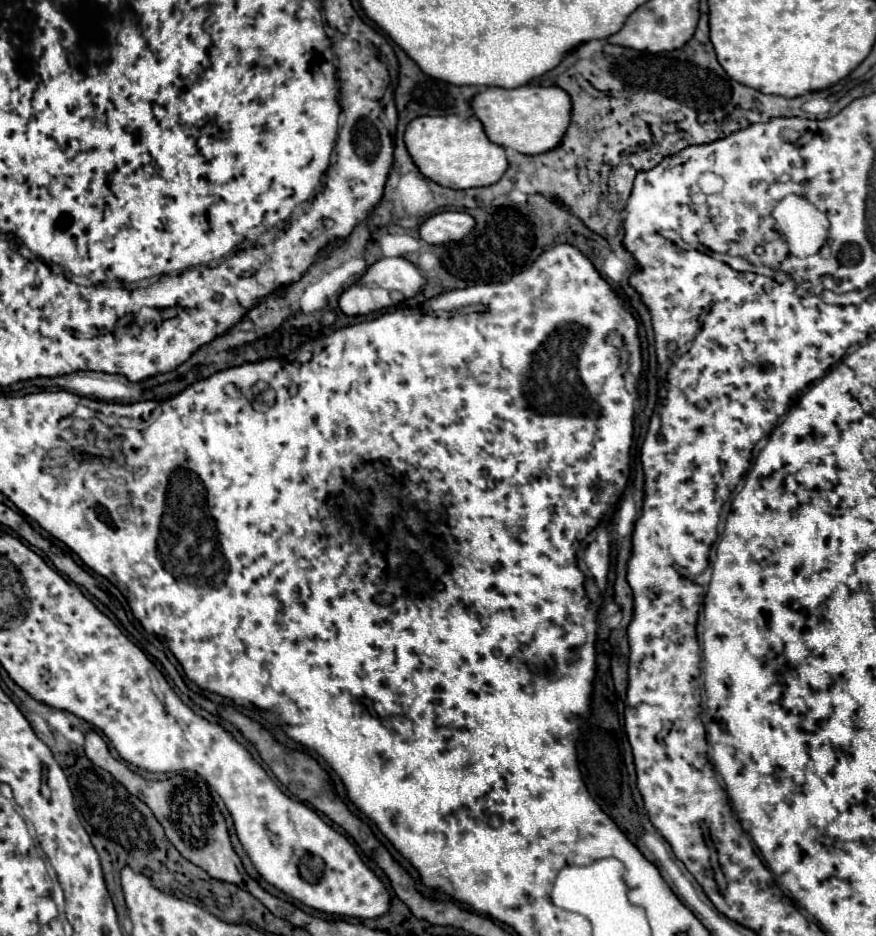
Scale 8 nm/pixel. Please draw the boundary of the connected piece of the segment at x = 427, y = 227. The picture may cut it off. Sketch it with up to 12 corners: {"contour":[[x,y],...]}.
{"contour":[[465,212],[429,216],[419,236],[427,244],[463,240],[475,228]]}

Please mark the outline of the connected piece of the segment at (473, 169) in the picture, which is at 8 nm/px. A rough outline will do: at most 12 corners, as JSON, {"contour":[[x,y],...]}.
{"contour":[[461,116],[409,122],[421,174],[453,190],[491,186],[509,168],[483,124]]}

